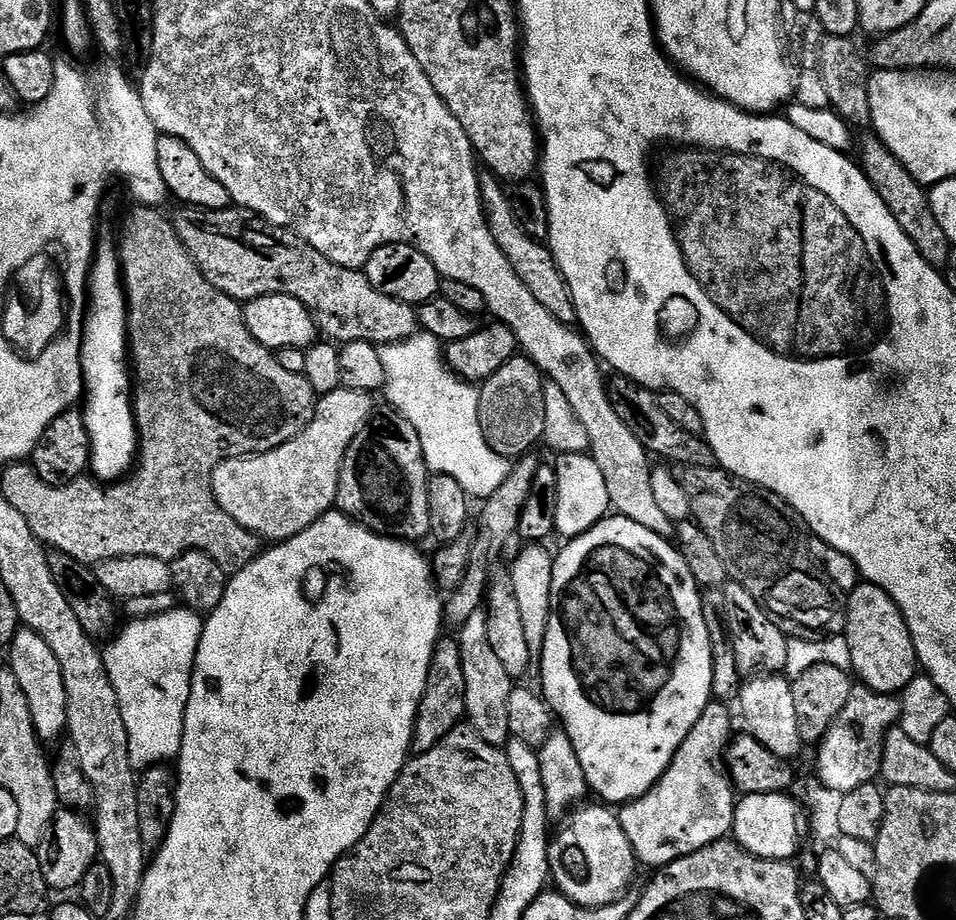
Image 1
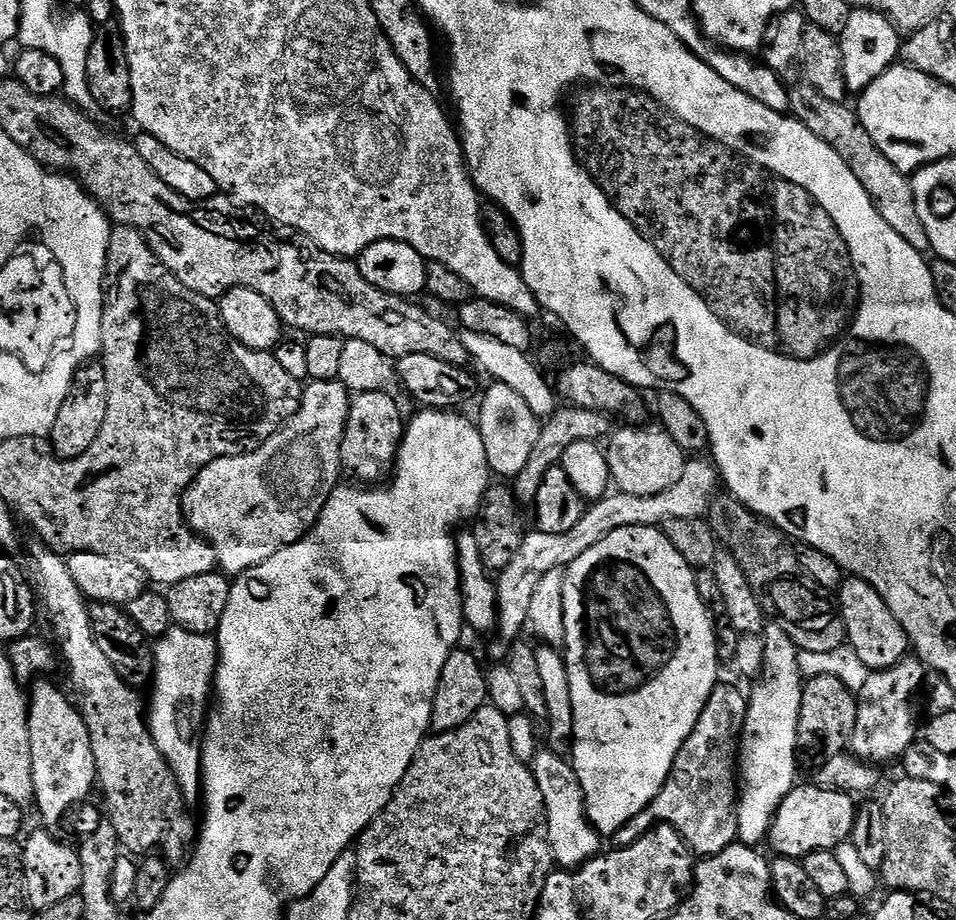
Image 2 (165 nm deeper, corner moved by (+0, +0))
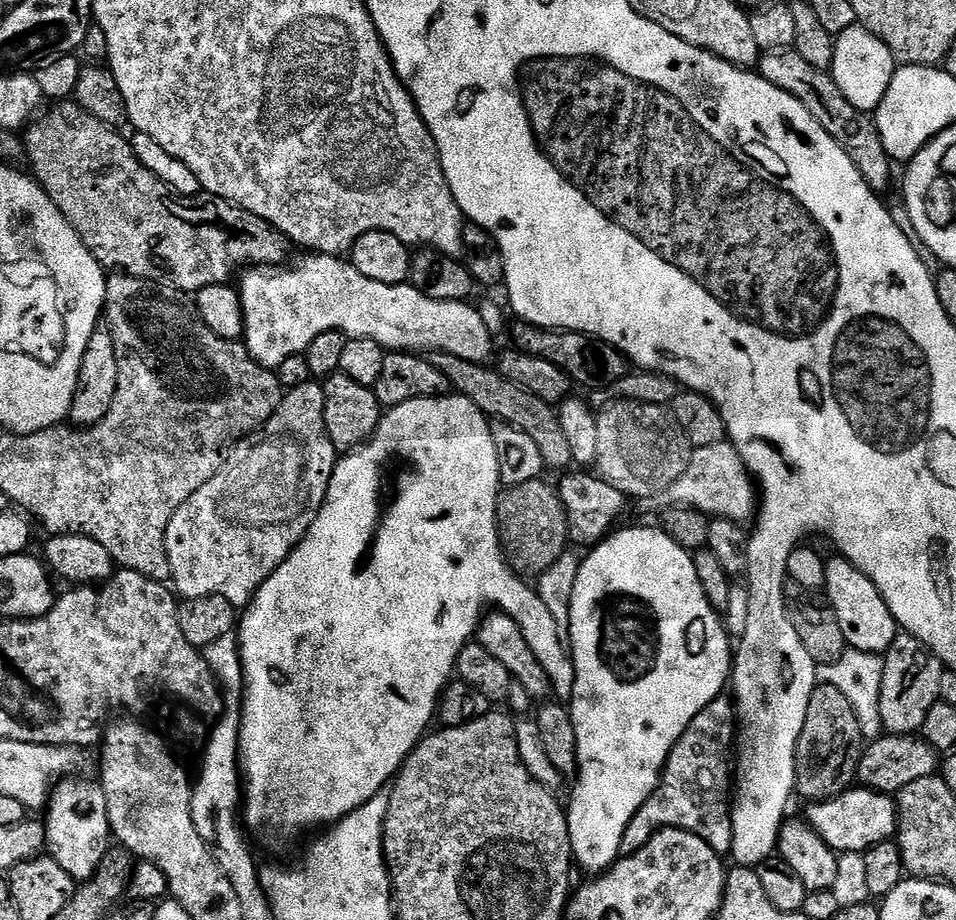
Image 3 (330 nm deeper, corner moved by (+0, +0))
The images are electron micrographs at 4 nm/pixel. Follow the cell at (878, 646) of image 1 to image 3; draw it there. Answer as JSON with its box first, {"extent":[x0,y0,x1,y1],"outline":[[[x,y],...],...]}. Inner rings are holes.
{"extent":[822,554,898,652],"outline":[[[839,554],[833,557],[826,563],[826,580],[822,592],[828,595],[826,604],[841,626],[845,645],[853,652],[887,652],[898,635],[898,625],[894,614],[890,614],[890,606],[886,606],[882,594],[878,594],[878,586],[874,586],[874,582],[870,582],[862,570]]]}

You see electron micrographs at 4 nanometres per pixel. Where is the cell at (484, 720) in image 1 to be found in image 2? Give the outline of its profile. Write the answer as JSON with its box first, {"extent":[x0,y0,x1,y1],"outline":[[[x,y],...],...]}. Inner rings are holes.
{"extent":[488,458,722,662],"outline":[[[692,458],[685,463],[682,478],[662,494],[639,496],[612,490],[600,500],[589,503],[582,514],[582,522],[578,522],[578,526],[574,526],[574,530],[566,534],[529,531],[522,546],[518,546],[518,554],[510,558],[510,566],[503,568],[495,577],[498,598],[496,626],[500,640],[494,641],[488,648],[489,654],[493,656],[491,659],[496,662],[503,661],[508,655],[509,647],[521,639],[520,631],[525,631],[528,622],[530,598],[534,586],[538,586],[538,582],[542,582],[542,577],[550,574],[550,570],[567,569],[568,565],[574,562],[574,558],[582,558],[582,554],[586,554],[590,546],[598,546],[598,542],[614,534],[614,530],[634,526],[654,528],[663,526],[666,521],[674,518],[698,520],[707,517],[721,488],[722,481],[720,473],[716,471],[715,463],[708,458]]]}

